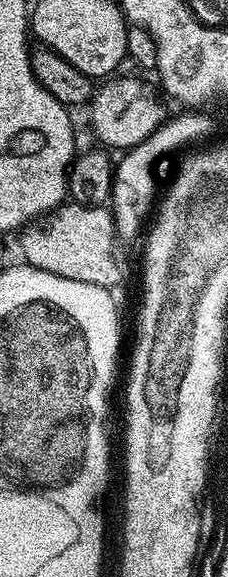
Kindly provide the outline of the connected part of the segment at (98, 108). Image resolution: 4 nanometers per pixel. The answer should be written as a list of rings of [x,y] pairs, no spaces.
[[[137,77],[114,78],[106,82],[107,85],[102,88],[100,86],[90,102],[89,111],[91,111],[93,129],[98,139],[110,150],[128,151],[132,149],[143,139],[149,138],[167,119],[165,107],[157,95],[158,90],[140,81],[141,79]]]

